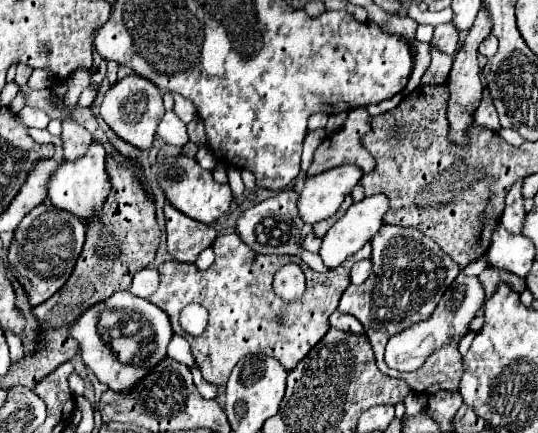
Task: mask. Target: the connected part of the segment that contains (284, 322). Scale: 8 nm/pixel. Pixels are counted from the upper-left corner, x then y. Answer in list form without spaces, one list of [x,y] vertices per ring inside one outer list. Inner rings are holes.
[[[222,234],[214,242],[216,260],[208,270],[198,270],[194,264],[184,262],[164,262],[160,270],[160,286],[150,296],[150,302],[166,310],[172,322],[172,330],[182,334],[190,346],[202,376],[218,386],[228,382],[228,376],[236,362],[246,354],[270,354],[286,370],[292,370],[328,332],[328,316],[338,308],[342,292],[350,286],[350,268],[354,262],[370,258],[372,246],[366,244],[358,254],[350,256],[336,268],[328,272],[312,270],[298,256],[262,256],[238,238],[238,234]],[[288,262],[302,266],[306,274],[306,292],[298,302],[284,302],[272,292],[274,274]],[[198,302],[208,310],[208,328],[202,336],[190,336],[180,328],[178,314],[186,304]]]

